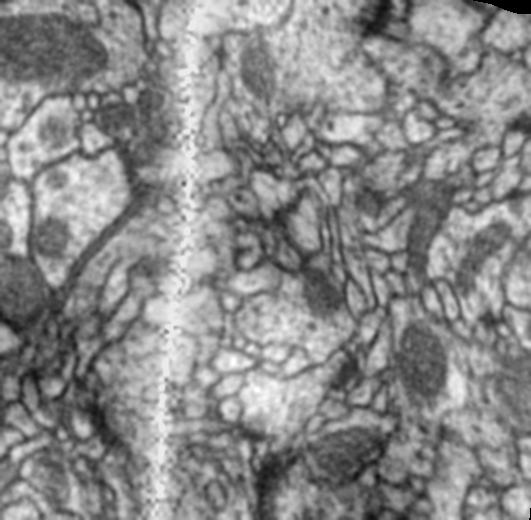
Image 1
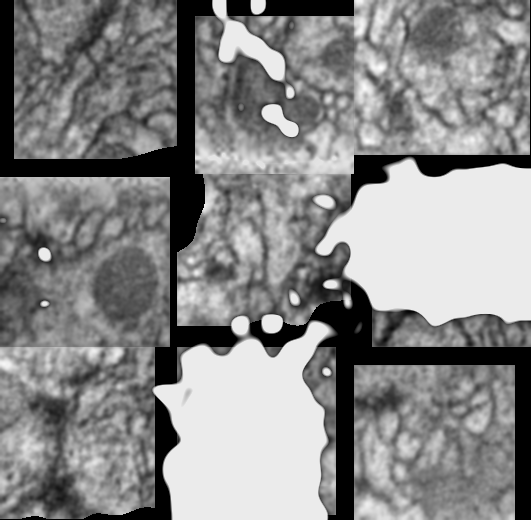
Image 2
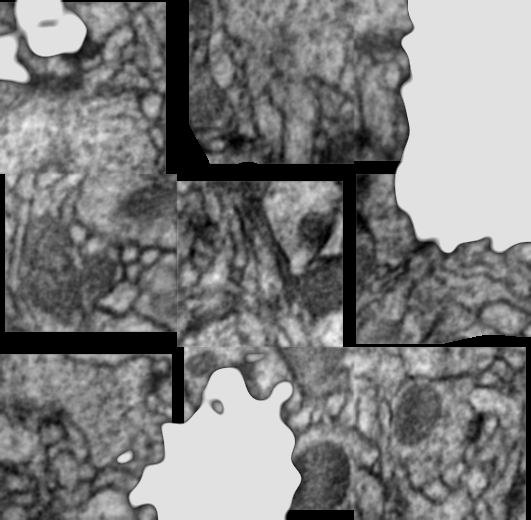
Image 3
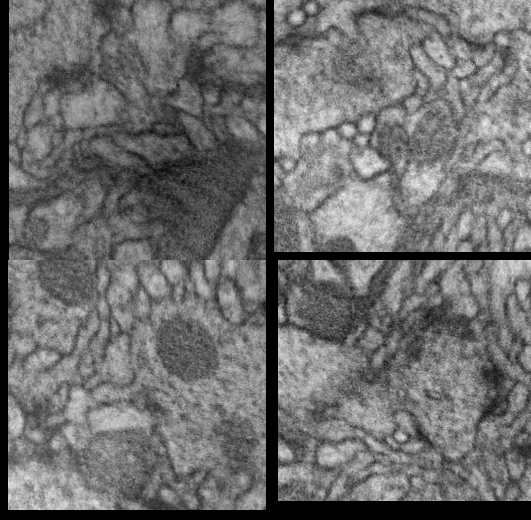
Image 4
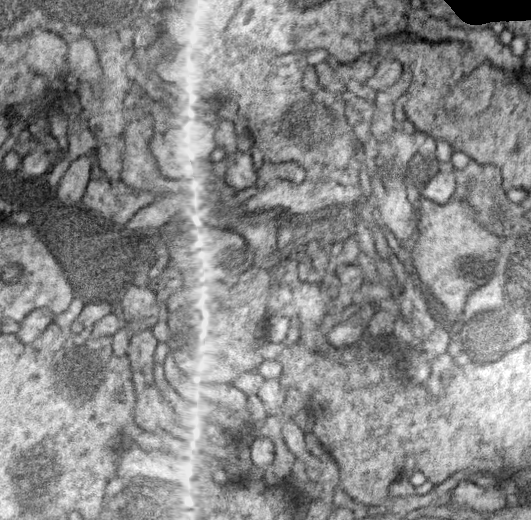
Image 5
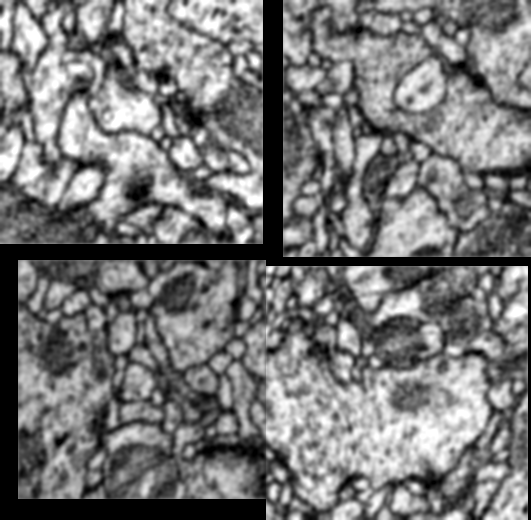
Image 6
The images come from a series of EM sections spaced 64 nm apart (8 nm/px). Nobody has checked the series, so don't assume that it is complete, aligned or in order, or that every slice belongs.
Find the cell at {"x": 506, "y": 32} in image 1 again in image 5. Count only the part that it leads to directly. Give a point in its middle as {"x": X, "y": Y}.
{"x": 85, "y": 59}

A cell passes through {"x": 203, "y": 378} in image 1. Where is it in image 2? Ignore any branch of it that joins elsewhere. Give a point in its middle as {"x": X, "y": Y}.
{"x": 522, "y": 136}

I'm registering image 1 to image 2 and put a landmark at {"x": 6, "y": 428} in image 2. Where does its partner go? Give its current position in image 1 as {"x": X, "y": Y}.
{"x": 314, "y": 484}

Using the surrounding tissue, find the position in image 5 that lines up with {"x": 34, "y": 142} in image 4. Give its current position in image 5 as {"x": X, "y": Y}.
{"x": 242, "y": 169}

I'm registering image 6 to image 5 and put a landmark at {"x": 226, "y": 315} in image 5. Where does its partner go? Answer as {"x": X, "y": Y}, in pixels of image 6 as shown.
{"x": 206, "y": 295}

